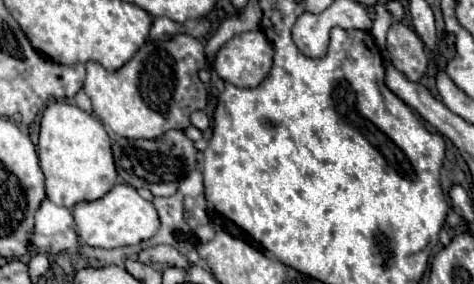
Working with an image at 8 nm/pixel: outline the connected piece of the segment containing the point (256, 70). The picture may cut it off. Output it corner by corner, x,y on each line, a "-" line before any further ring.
261,29
235,35
217,53
217,75
241,89
253,89
263,83
273,65
273,45

